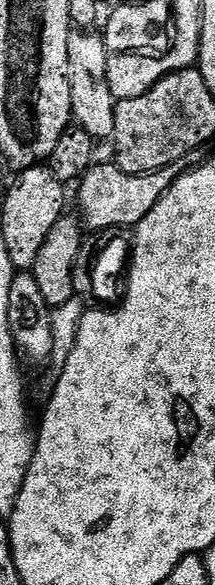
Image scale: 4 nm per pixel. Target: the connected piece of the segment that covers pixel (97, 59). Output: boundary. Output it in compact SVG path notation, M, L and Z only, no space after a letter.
M74 30L68 38L68 70L70 71L70 93L72 94L72 116L77 127L86 131L95 142L109 141L116 126L116 103L112 94L112 86L108 86L108 50L105 39L97 36L94 30Z

